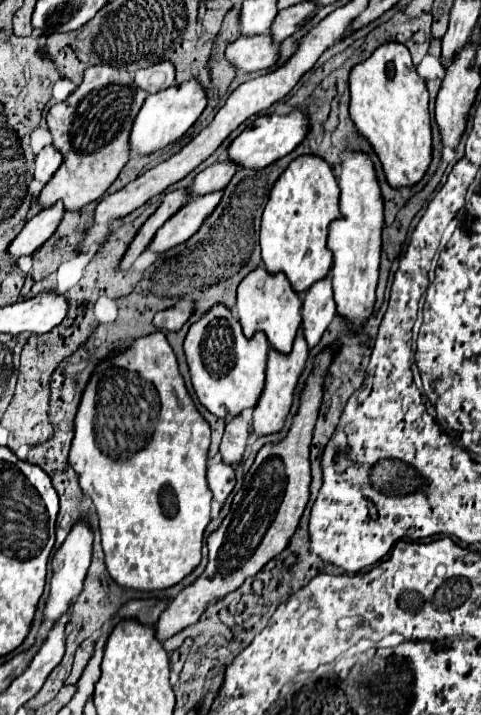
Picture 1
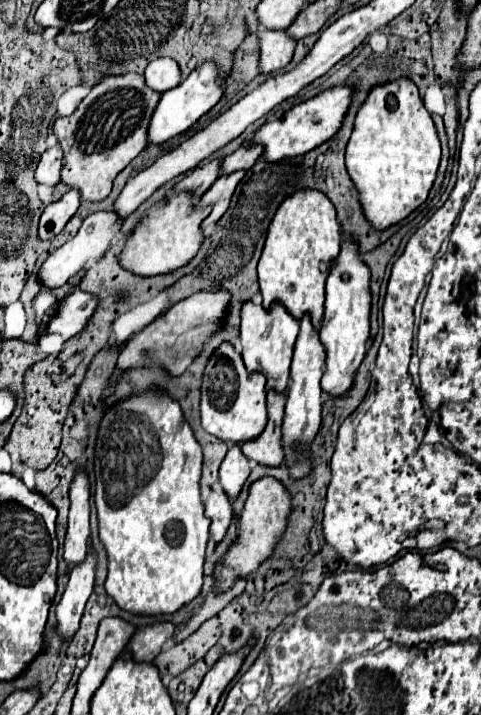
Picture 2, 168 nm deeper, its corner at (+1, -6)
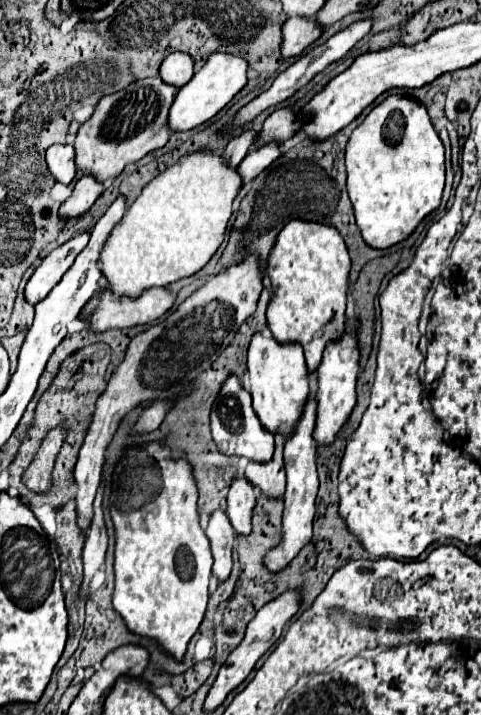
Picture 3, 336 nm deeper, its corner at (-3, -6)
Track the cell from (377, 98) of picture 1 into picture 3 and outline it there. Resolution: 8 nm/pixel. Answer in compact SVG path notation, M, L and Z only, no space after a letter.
M391 94L377 104L347 142L347 190L363 240L373 248L389 248L405 240L433 212L445 184L445 148L425 106L413 98Z

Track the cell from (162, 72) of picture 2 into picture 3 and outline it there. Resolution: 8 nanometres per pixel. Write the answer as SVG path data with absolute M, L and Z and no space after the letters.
M173 52L167 56L159 68L159 76L165 84L171 86L185 86L193 78L193 60L185 52Z

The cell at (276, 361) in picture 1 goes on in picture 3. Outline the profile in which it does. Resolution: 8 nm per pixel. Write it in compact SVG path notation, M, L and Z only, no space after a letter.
M275 434L275 454L269 462L249 462L245 476L251 484L257 484L259 490L267 496L281 496L285 492L285 468L281 448L285 444L283 434Z

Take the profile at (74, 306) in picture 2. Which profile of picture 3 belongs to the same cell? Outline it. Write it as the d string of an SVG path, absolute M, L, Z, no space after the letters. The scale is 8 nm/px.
M103 288L103 290L95 292L95 296L85 304L79 318L83 322L87 322L87 328L91 328L93 332L105 332L105 330L111 330L111 328L131 328L135 324L153 322L159 316L163 316L171 308L171 304L173 304L173 294L167 292L165 288L147 288L137 298L115 296L115 292Z

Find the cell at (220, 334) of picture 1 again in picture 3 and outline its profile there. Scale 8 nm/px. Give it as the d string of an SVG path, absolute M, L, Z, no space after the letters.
M235 374L227 376L227 380L223 382L223 386L217 394L217 400L213 402L211 432L213 432L213 440L219 448L219 452L223 452L227 456L237 454L237 456L245 456L255 462L267 462L273 456L273 436L259 422L259 418L251 406L251 394L245 390L243 382Z

